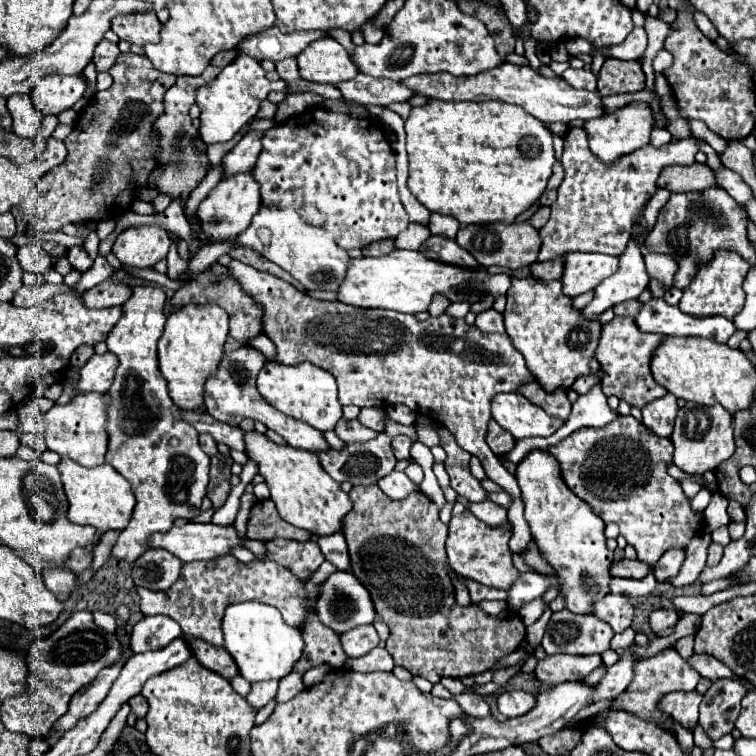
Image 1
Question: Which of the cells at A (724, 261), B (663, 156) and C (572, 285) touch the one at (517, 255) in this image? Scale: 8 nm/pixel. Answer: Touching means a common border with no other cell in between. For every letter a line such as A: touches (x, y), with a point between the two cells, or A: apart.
A: apart
B: touches (539, 245)
C: apart

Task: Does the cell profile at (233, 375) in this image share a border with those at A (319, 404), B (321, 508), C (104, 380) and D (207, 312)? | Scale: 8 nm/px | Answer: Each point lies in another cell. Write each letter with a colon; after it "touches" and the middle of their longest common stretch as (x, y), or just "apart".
A: touches (277, 408)
B: touches (302, 449)
C: apart
D: touches (209, 377)

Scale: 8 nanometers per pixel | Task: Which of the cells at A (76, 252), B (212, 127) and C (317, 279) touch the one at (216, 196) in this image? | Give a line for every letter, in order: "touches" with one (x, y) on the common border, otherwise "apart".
A: apart
B: apart
C: touches (248, 226)

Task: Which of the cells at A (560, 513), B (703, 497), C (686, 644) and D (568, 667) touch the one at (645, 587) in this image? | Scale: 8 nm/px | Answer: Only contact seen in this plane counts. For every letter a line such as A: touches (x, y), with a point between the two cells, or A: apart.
A: touches (606, 584)
B: apart
C: apart
D: apart

